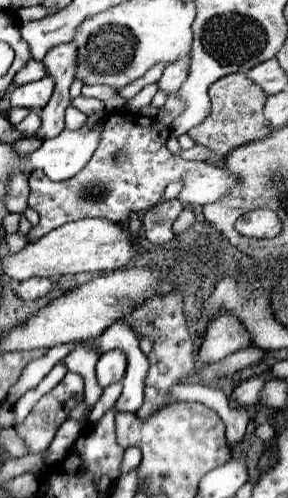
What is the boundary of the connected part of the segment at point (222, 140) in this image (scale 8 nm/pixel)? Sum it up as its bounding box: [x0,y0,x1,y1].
[188,73,272,163]

